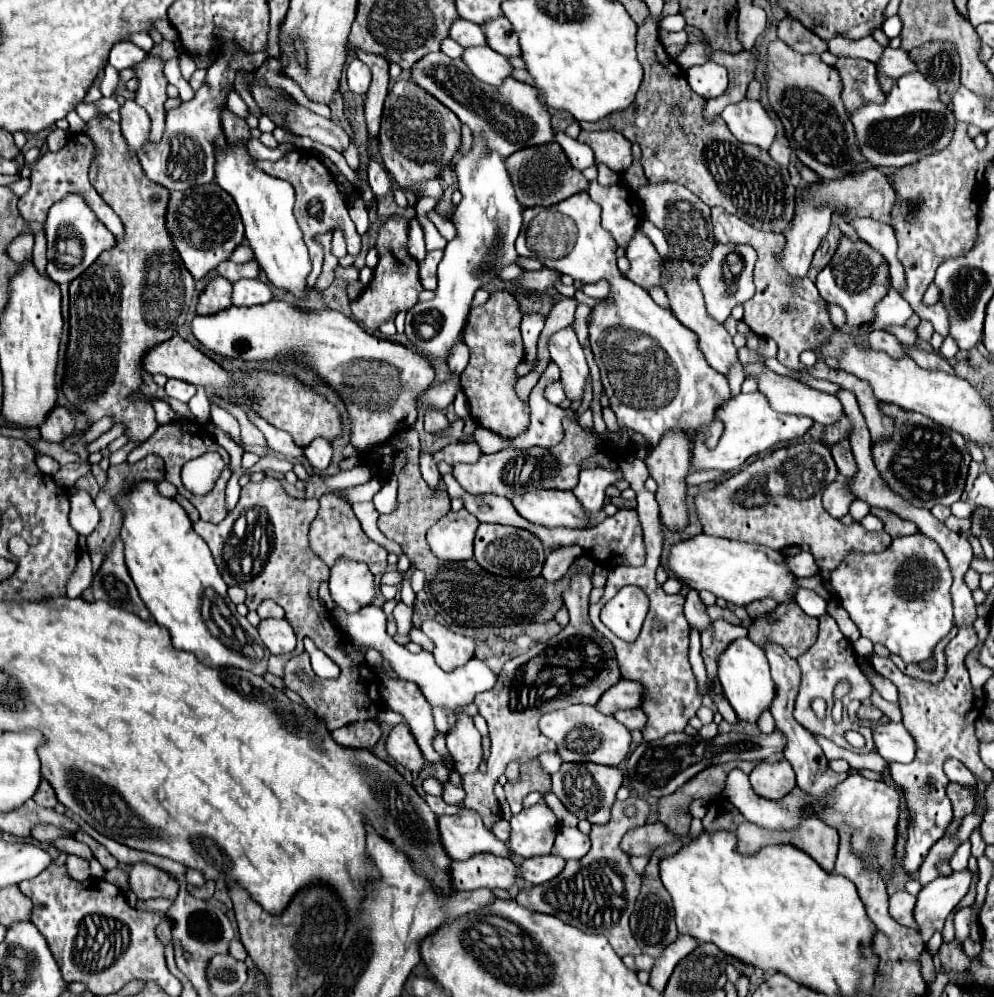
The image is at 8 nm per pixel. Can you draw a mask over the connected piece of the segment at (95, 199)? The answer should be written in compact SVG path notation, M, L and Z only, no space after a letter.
M77 133L71 135L67 145L57 151L57 153L43 153L39 157L39 161L33 165L31 169L31 189L19 199L19 211L27 221L37 221L37 223L45 223L47 219L47 211L51 209L53 203L61 201L67 193L77 193L85 199L85 203L93 209L93 213L97 215L97 219L115 235L115 237L123 237L123 225L119 221L119 217L113 213L111 207L107 207L107 203L101 199L101 195L93 189L93 185L87 179L91 161L95 157L95 145L89 139L89 135L85 133Z

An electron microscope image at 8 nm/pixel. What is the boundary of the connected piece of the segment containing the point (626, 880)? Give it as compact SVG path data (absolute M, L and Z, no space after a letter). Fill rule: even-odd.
M631 795L627 801L615 801L609 823L591 825L591 833L589 833L591 851L581 859L567 861L565 869L555 879L543 883L543 885L519 891L517 903L527 909L533 909L537 913L559 917L563 923L573 925L573 927L581 929L583 933L605 935L609 945L621 957L639 955L641 949L637 949L637 943L629 929L629 917L631 917L633 905L635 905L639 889L641 889L641 875L633 871L633 867L629 863L629 855L621 851L619 843L629 829L645 825L649 811L651 811L649 803L641 797ZM627 805L637 807L637 815L631 819L625 817L625 813L623 813L623 809ZM619 875L623 879L623 889L619 889Z

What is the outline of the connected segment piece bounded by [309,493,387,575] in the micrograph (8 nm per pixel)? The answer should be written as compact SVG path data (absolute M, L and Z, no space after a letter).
M335 493L323 495L321 499L321 507L319 513L315 517L315 521L311 523L311 531L309 531L309 545L313 549L313 553L323 559L323 563L327 563L329 567L339 559L339 557L349 557L349 559L361 559L365 561L369 567L373 567L373 575L379 575L385 571L387 567L387 551L383 547L379 547L375 541L371 541L363 529L359 519L355 517L351 505L341 499Z

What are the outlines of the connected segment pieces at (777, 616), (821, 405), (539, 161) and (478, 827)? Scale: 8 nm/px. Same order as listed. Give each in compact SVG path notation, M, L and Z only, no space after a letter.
M783 603L773 613L751 621L749 639L759 647L765 647L767 641L775 641L797 659L815 643L817 629L819 619L805 615L797 603Z
M751 363L751 365L745 365L745 373L749 377L757 377L759 379L759 389L761 393L767 395L771 407L779 413L793 413L793 415L807 415L811 419L815 419L817 423L829 427L829 425L835 425L841 415L843 415L843 405L841 401L835 397L835 395L829 395L829 393L823 393L823 391L817 391L817 389L811 389L809 385L801 383L801 381L793 381L791 377L783 377L783 375L777 375L775 371L771 371L769 367L765 367L763 363Z
M555 141L541 145L541 147L521 149L513 155L509 155L505 159L505 165L513 179L517 199L523 207L535 207L535 205L549 207L549 205L555 205L575 193L587 191L587 187L589 187L589 181L583 177L581 171L577 171L569 165L565 153L561 151L559 143L555 143Z
M461 811L459 815L439 817L439 831L445 851L455 861L465 861L479 853L511 857L507 845L493 837L475 811Z

